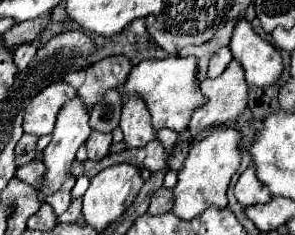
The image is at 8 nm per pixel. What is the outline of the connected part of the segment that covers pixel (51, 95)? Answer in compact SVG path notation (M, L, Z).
M57 81L45 87L27 107L25 107L25 121L23 121L23 131L31 135L49 135L55 127L55 119L59 109L67 99L75 95L75 89L65 83Z

